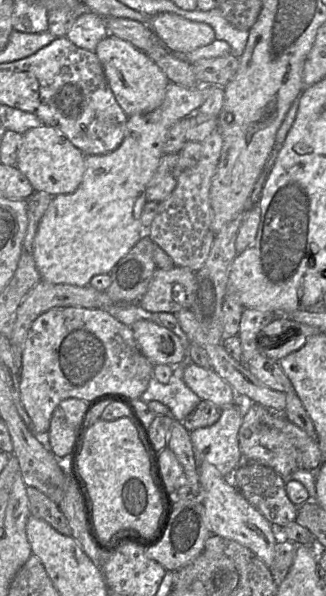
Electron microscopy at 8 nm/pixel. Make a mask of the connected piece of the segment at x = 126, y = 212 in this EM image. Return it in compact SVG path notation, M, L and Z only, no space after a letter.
M170 82L163 103L146 114L129 116L125 137L120 146L102 155L85 157L85 171L79 187L70 194L53 196L42 216L33 241L33 257L43 281L52 284L67 284L84 287L90 285L93 276L109 274L112 268L135 246L145 234L141 214L146 198L146 189L162 159L163 144L170 127L182 118L198 112L206 98L203 85L187 88Z

